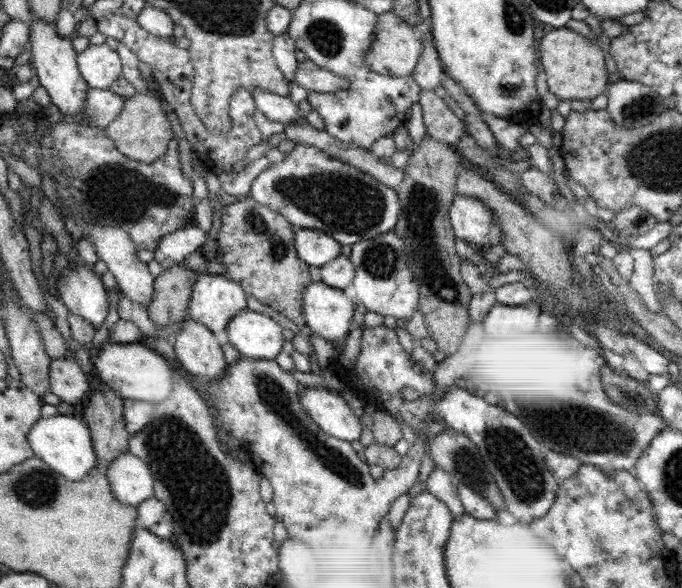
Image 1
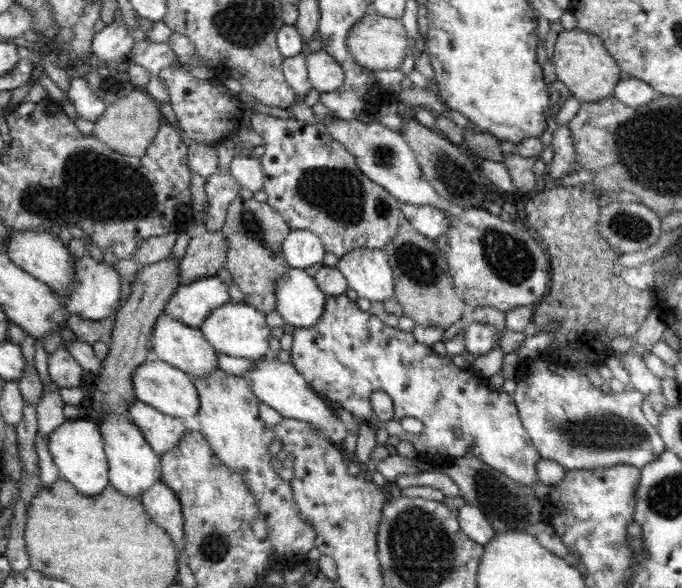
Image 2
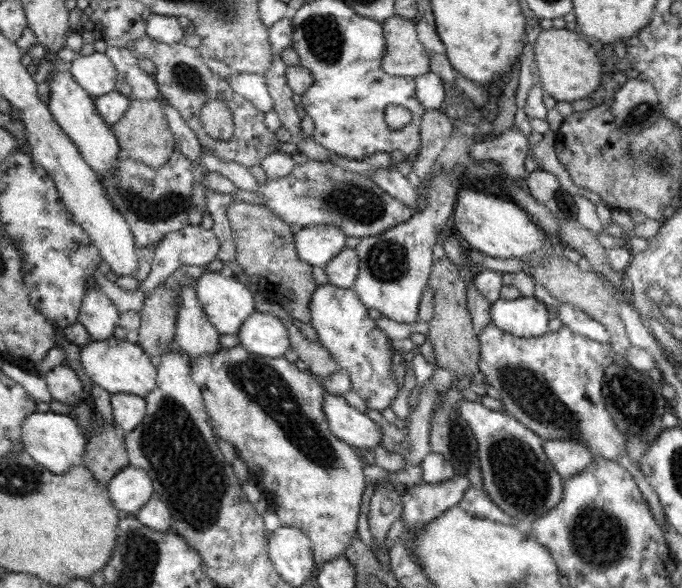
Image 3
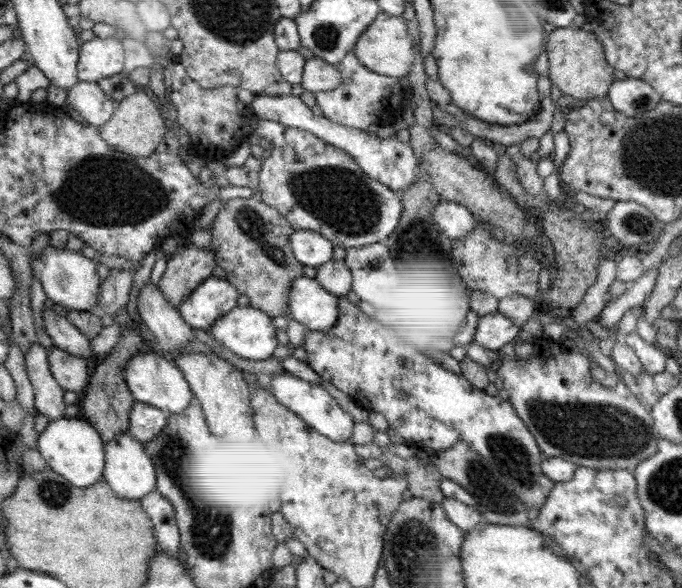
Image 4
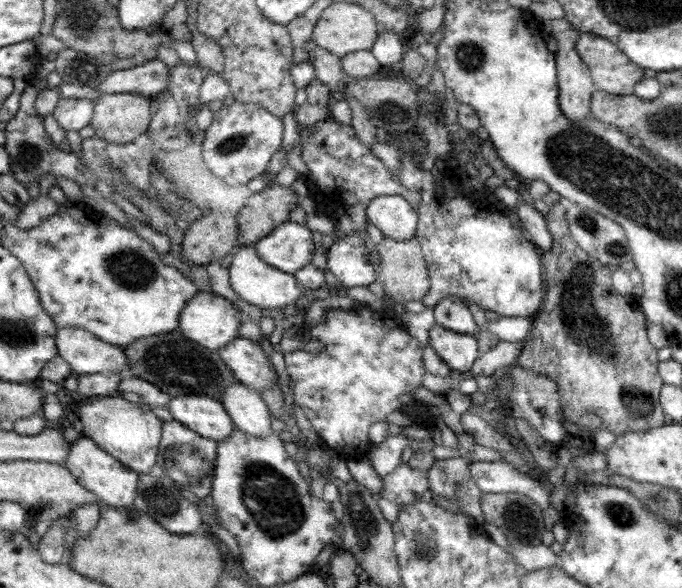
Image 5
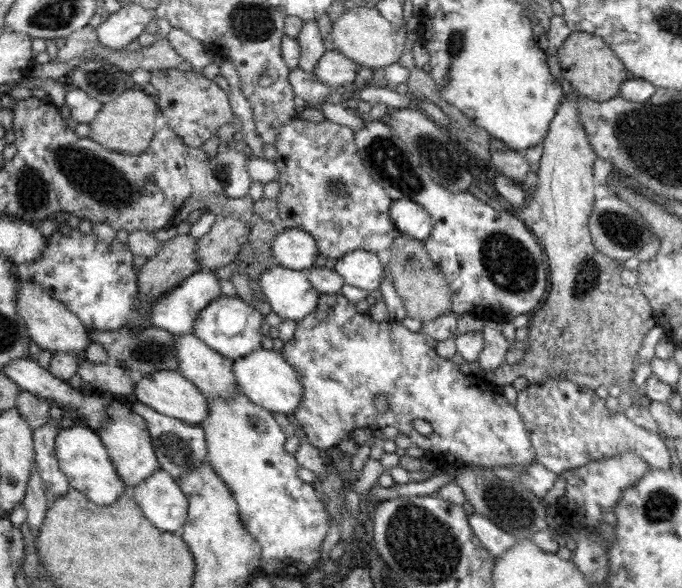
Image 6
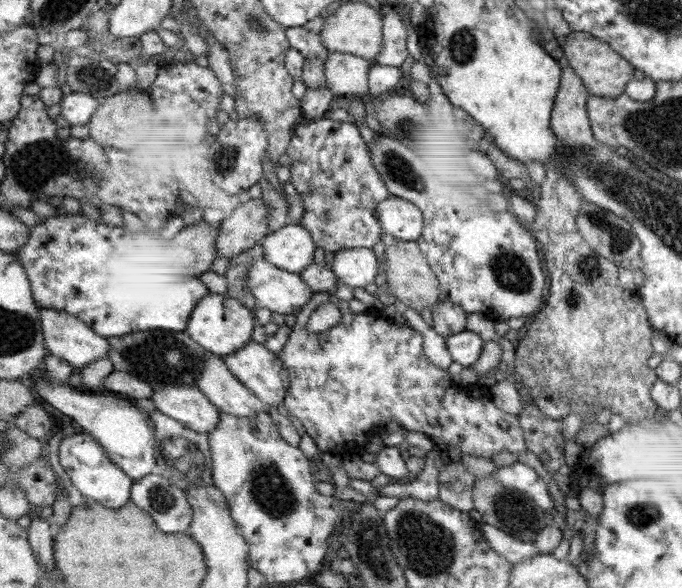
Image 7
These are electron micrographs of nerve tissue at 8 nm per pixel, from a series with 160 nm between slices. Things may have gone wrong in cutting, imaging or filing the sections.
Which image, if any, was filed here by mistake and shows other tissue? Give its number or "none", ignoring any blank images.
none

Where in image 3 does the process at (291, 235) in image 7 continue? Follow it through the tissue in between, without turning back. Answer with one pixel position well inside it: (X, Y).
(317, 244)

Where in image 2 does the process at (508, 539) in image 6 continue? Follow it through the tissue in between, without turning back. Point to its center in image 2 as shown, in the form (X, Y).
(474, 526)

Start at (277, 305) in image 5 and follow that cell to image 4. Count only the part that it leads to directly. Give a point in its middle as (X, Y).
(310, 304)

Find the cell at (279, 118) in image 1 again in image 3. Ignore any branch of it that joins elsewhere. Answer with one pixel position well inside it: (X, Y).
(252, 87)

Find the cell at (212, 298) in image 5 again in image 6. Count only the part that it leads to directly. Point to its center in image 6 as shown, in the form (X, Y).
(234, 335)

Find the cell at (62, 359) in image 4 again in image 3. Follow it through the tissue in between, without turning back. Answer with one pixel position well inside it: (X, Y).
(64, 385)

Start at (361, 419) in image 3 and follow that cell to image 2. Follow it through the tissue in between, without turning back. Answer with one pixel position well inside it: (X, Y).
(275, 383)

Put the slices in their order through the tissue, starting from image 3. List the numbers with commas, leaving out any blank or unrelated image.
3, 1, 4, 2, 6, 7, 5

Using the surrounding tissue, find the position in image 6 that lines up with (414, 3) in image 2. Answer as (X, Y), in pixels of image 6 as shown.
(414, 3)

